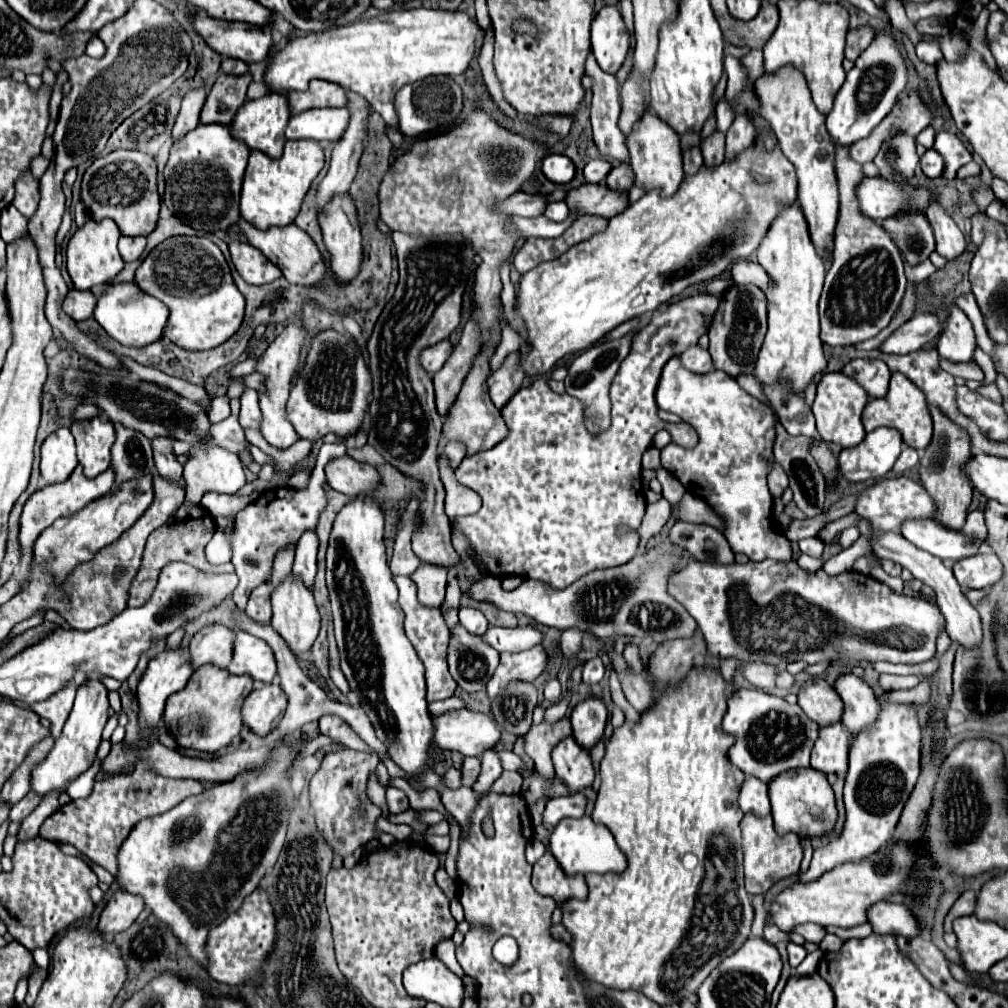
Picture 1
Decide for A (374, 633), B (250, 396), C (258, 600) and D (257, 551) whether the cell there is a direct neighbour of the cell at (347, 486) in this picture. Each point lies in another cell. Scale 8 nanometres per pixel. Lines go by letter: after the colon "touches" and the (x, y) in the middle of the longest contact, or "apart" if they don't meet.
A: touches (362, 494)
B: apart
C: apart
D: touches (328, 464)

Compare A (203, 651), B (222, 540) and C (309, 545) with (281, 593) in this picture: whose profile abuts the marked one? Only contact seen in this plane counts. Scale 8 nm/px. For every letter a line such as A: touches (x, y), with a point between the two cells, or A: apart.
A: apart
B: apart
C: touches (302, 582)

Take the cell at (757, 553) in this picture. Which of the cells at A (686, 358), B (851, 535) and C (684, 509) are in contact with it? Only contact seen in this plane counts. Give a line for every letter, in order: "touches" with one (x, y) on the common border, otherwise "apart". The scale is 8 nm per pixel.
A: touches (690, 370)
B: apart
C: touches (708, 507)

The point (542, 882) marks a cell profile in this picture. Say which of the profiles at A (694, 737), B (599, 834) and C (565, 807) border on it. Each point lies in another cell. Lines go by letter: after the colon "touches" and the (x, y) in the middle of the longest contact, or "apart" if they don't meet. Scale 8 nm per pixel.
A: touches (578, 898)
B: touches (561, 867)
C: apart

